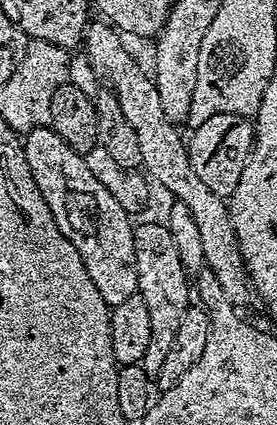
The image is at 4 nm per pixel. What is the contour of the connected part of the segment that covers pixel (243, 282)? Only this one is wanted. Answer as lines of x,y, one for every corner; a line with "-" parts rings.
88,23
85,33
88,66
101,79
111,83
108,84
110,91
115,93
117,102
121,104
121,114
125,114
125,122
131,127
133,134
137,134
142,171
152,181
155,179
169,195
176,196
174,199
184,204
193,214
201,237
206,267
212,268
217,274
217,282
221,282
221,294
225,294
231,304
242,306
247,299
252,299
253,289
224,197
213,194
213,190
209,190
209,186
205,186
205,182
197,178
193,162
189,162
187,140
179,137
176,125
171,124
169,118
165,118
161,94
157,94
154,79
148,73
146,76
142,66
131,57
130,50
123,45
124,37
110,23
98,23

